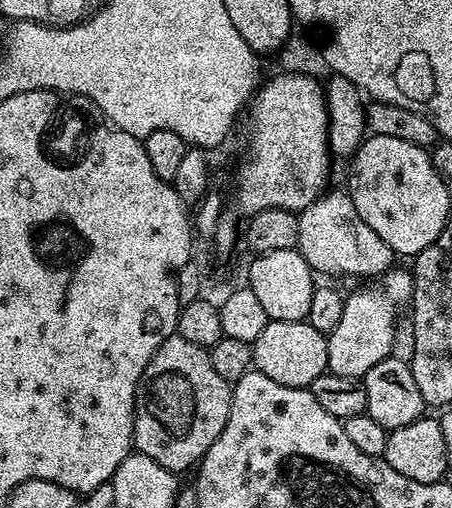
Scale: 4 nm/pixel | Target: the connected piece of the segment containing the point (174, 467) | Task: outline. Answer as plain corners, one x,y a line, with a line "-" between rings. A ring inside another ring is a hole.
165,337
158,351
146,363
136,386
136,410
134,411
134,431
132,443
135,452
146,455
158,463
158,467
166,467
171,473
183,474
183,469
191,470
210,451
214,439
222,435
222,427
226,427
226,419
230,415
230,399
232,385
218,371
214,371
214,363
210,363
208,350
194,343
186,343
186,339

